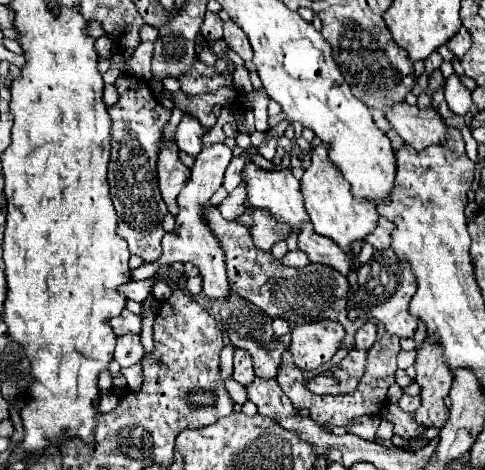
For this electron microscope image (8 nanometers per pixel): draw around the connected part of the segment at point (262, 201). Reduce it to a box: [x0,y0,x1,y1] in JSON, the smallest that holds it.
[243,164,307,250]

